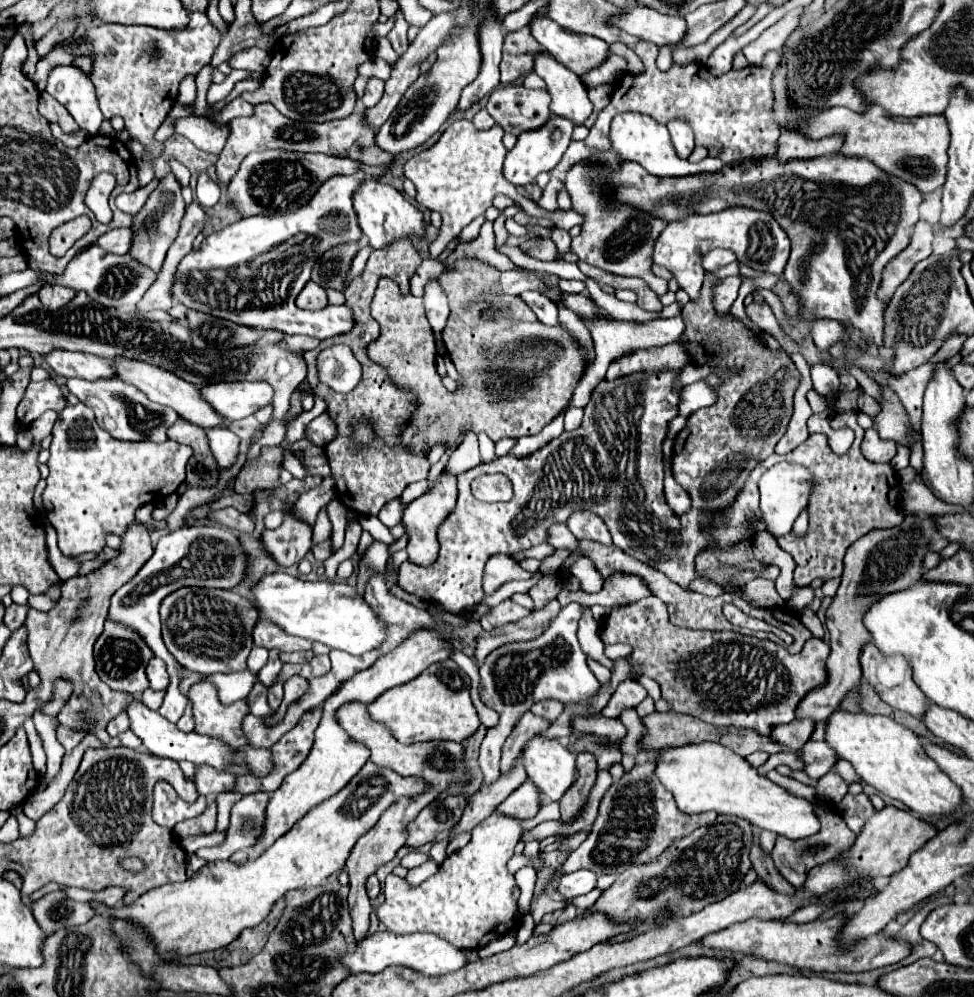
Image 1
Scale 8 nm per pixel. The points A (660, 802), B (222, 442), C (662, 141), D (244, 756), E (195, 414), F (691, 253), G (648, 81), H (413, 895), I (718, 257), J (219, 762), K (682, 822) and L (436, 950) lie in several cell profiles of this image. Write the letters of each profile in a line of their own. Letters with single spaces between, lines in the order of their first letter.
A K
B
C
D J
E
F
G
H
I
L

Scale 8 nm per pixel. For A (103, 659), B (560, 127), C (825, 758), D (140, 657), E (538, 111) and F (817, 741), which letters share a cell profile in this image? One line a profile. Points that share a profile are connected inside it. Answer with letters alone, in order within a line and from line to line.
A D
B
C F
E

